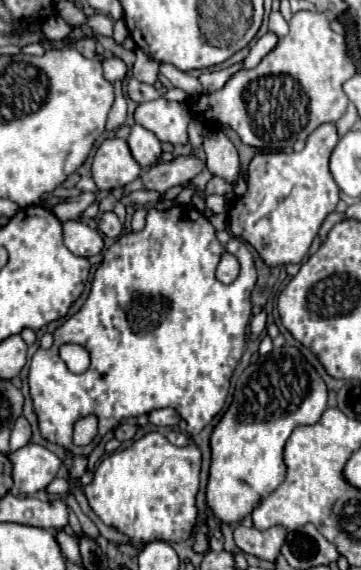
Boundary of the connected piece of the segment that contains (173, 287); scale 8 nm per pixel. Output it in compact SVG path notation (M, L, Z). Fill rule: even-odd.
M174 205L164 211L150 207L142 231L126 233L106 249L102 265L94 275L88 301L54 331L52 349L38 349L32 357L28 383L42 435L48 441L66 447L76 457L88 457L100 439L122 419L138 417L162 407L176 409L188 423L188 433L198 435L220 413L228 397L230 377L246 347L246 327L252 315L250 293L254 285L254 257L244 241L232 237L222 245L212 223L194 205ZM224 253L234 255L240 263L240 275L230 285L222 285L216 279L216 267ZM64 343L86 347L92 359L86 373L76 375L66 369L66 363L56 355L58 347ZM90 413L100 421L98 435L90 445L76 447L70 439L72 427L80 417Z

